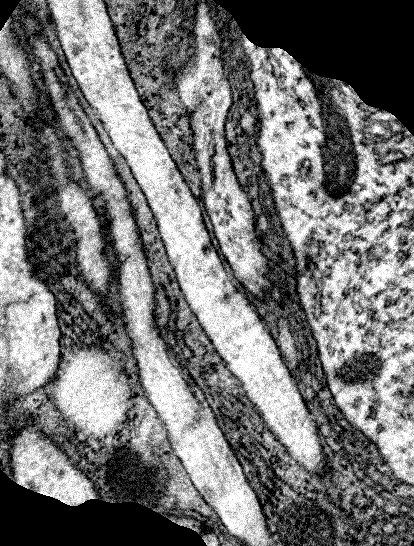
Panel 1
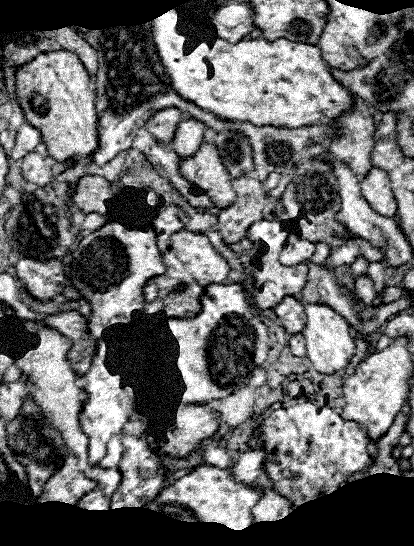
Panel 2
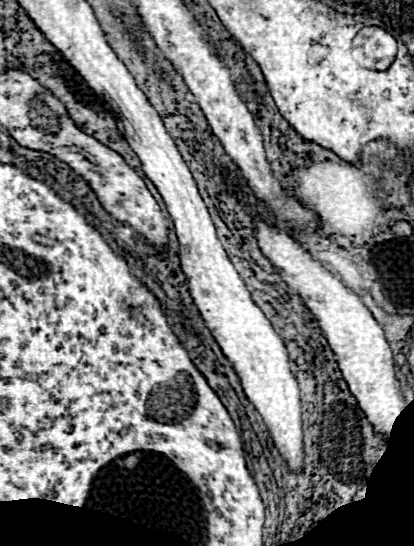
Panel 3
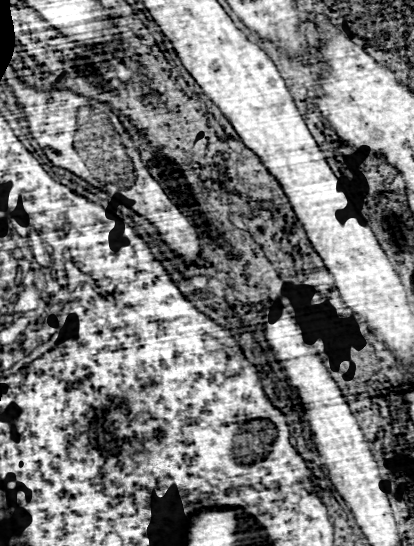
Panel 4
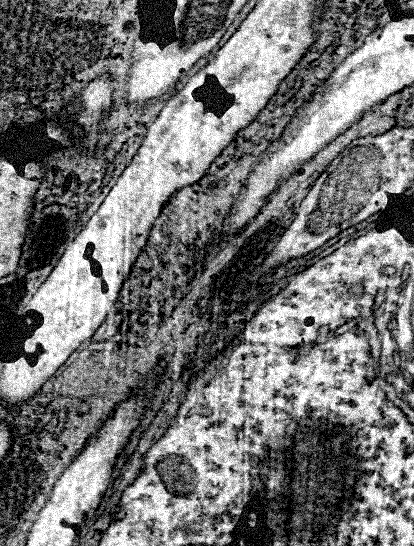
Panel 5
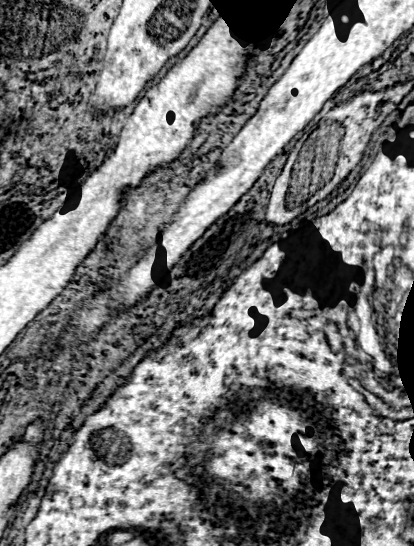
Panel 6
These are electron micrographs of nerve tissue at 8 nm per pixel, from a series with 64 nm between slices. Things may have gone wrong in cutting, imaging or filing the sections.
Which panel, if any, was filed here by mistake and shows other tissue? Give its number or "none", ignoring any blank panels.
2

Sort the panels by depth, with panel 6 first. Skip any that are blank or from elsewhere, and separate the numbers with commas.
6, 5, 4, 3, 1

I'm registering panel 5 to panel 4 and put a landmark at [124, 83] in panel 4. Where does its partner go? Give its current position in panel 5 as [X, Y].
[332, 127]

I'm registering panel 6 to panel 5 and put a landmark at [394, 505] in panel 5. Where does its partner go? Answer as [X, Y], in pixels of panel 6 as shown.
[354, 485]

